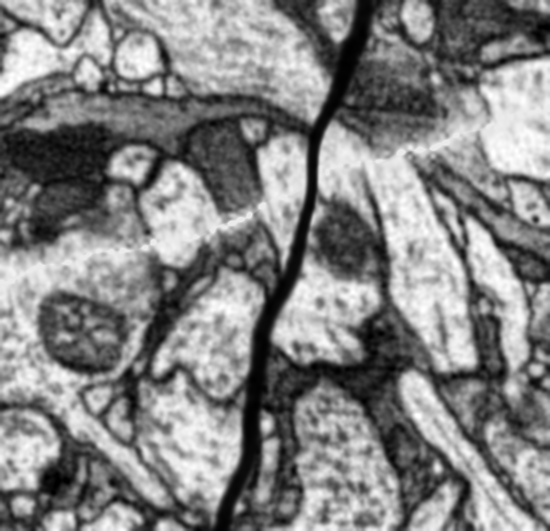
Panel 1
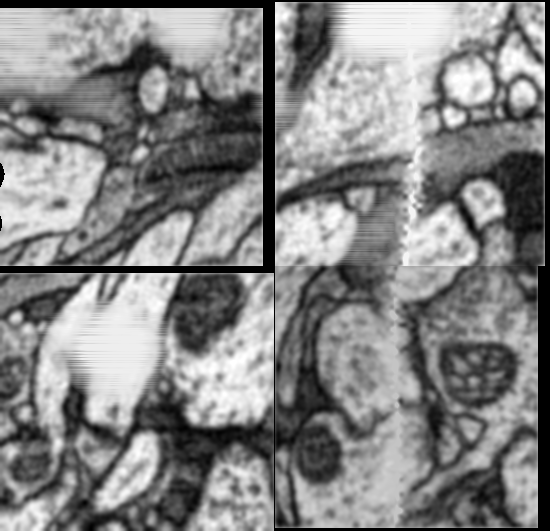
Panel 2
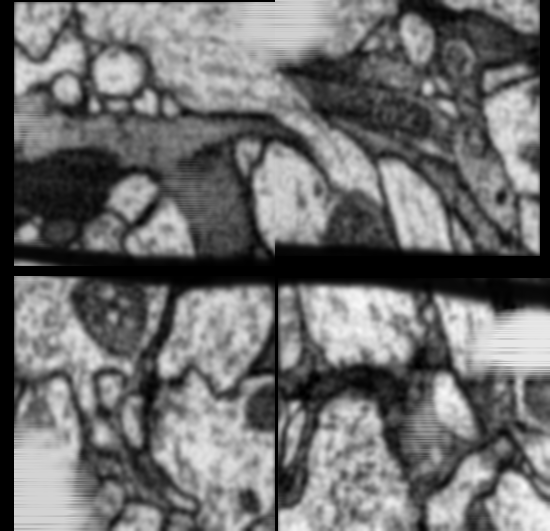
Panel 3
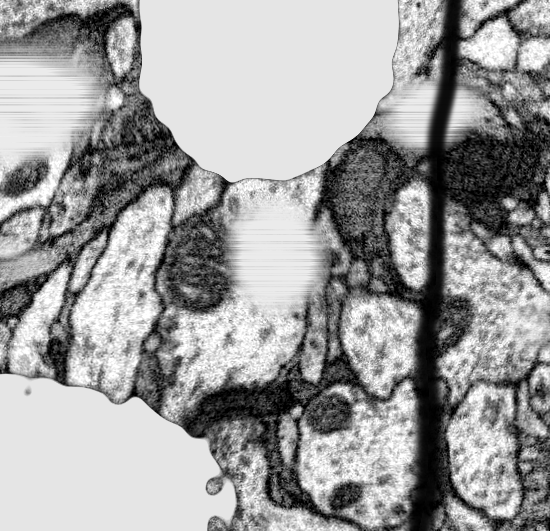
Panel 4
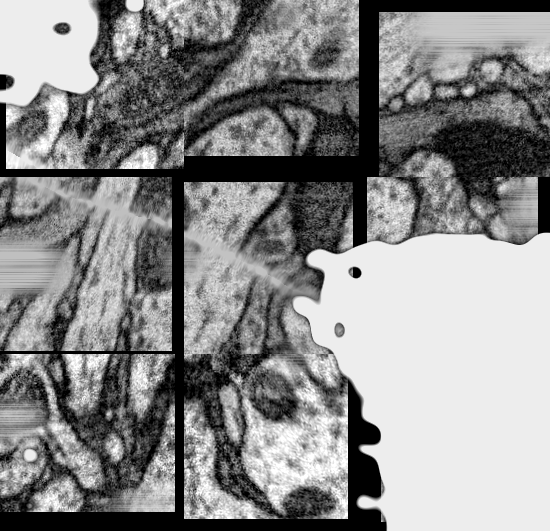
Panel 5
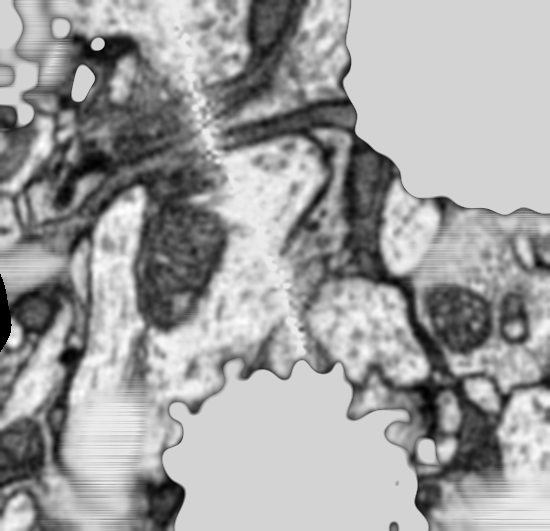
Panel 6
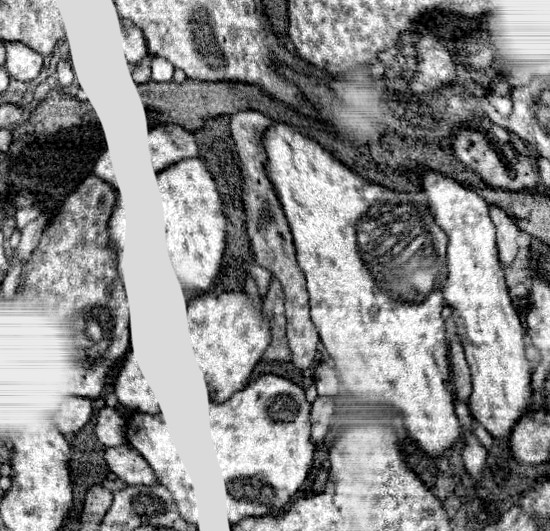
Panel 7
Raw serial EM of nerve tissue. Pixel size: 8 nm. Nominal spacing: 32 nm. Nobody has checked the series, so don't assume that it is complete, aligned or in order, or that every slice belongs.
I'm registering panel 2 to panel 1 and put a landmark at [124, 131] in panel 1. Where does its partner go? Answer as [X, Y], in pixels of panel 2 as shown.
[493, 165]

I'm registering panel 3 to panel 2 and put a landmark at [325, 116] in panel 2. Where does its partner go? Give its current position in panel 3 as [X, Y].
[274, 69]

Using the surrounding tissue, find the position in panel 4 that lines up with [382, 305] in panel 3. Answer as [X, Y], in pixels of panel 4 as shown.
[218, 329]

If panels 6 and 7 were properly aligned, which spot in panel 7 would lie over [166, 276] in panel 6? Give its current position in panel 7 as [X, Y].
[412, 258]

